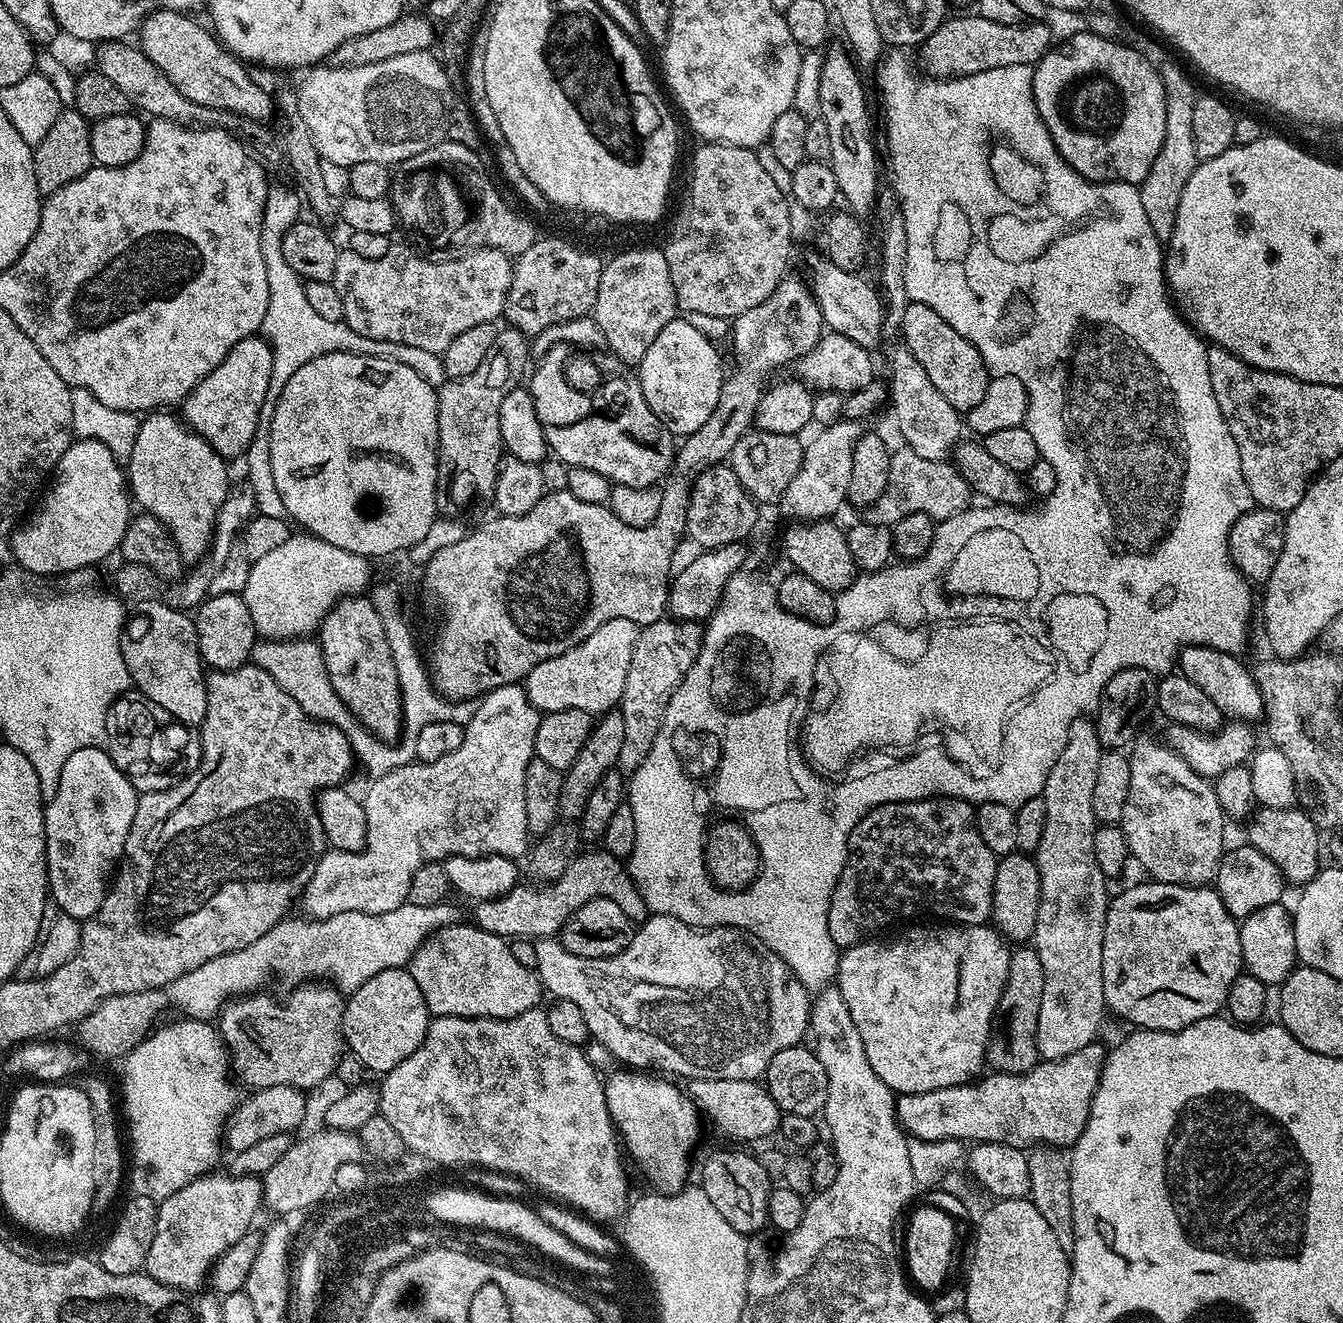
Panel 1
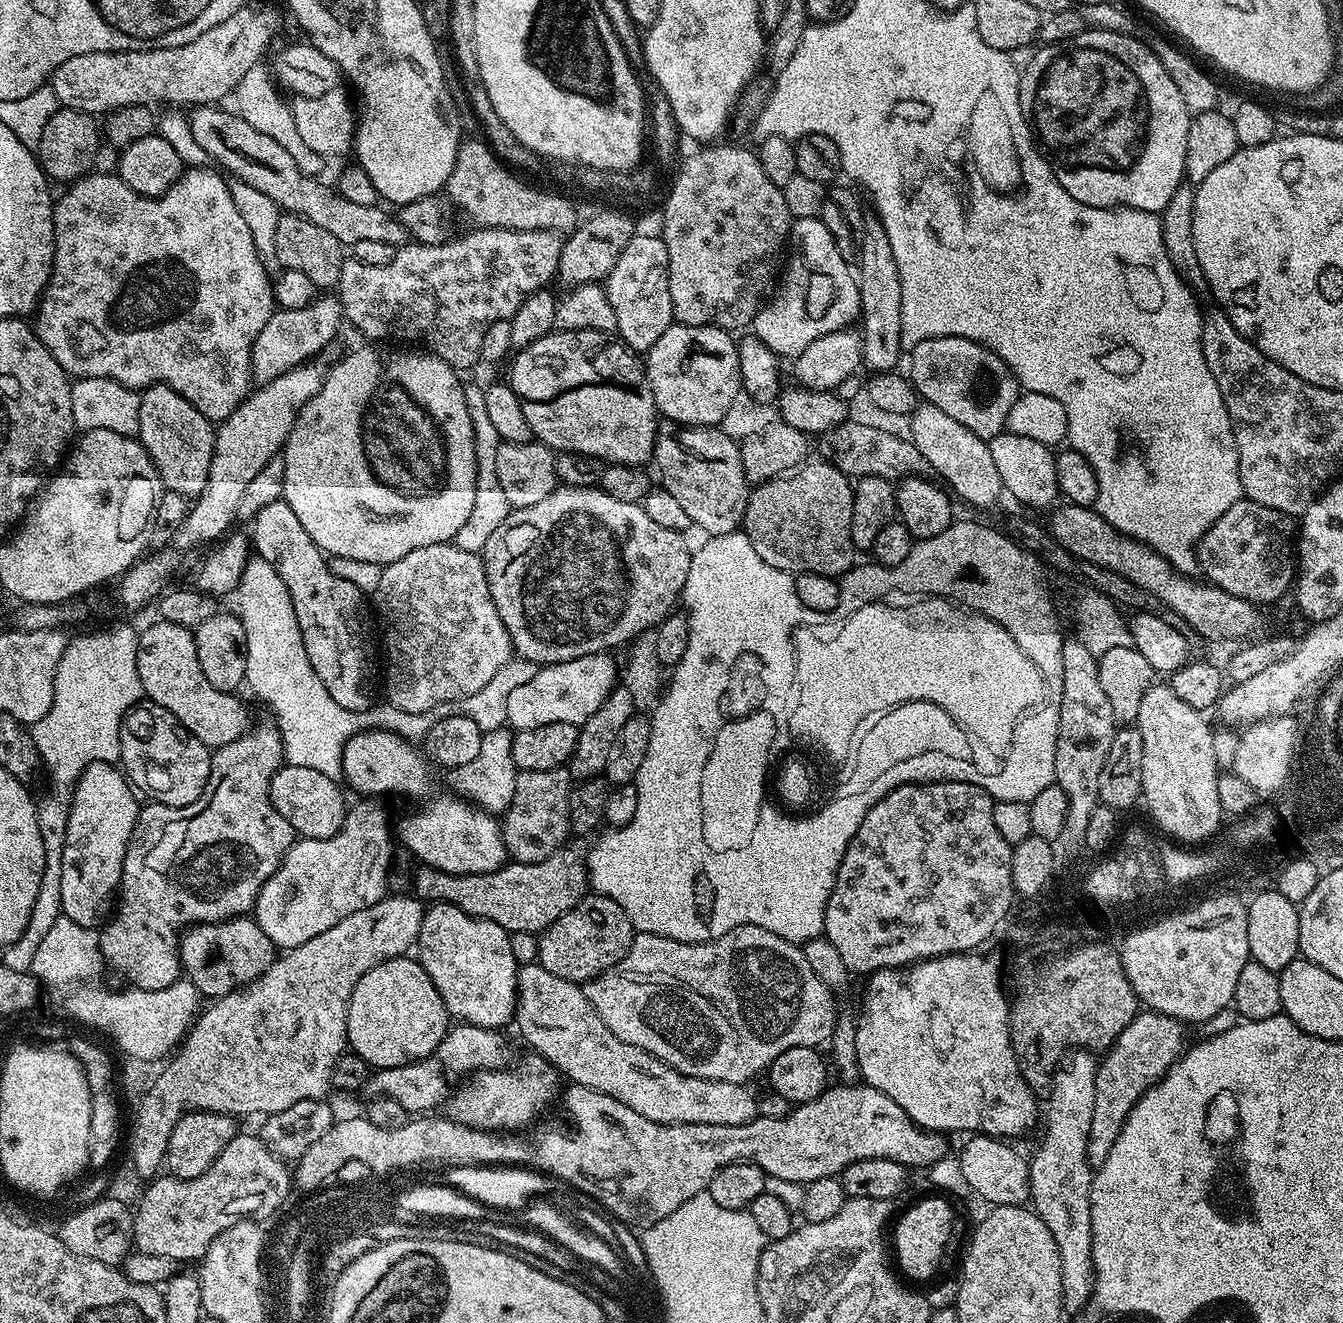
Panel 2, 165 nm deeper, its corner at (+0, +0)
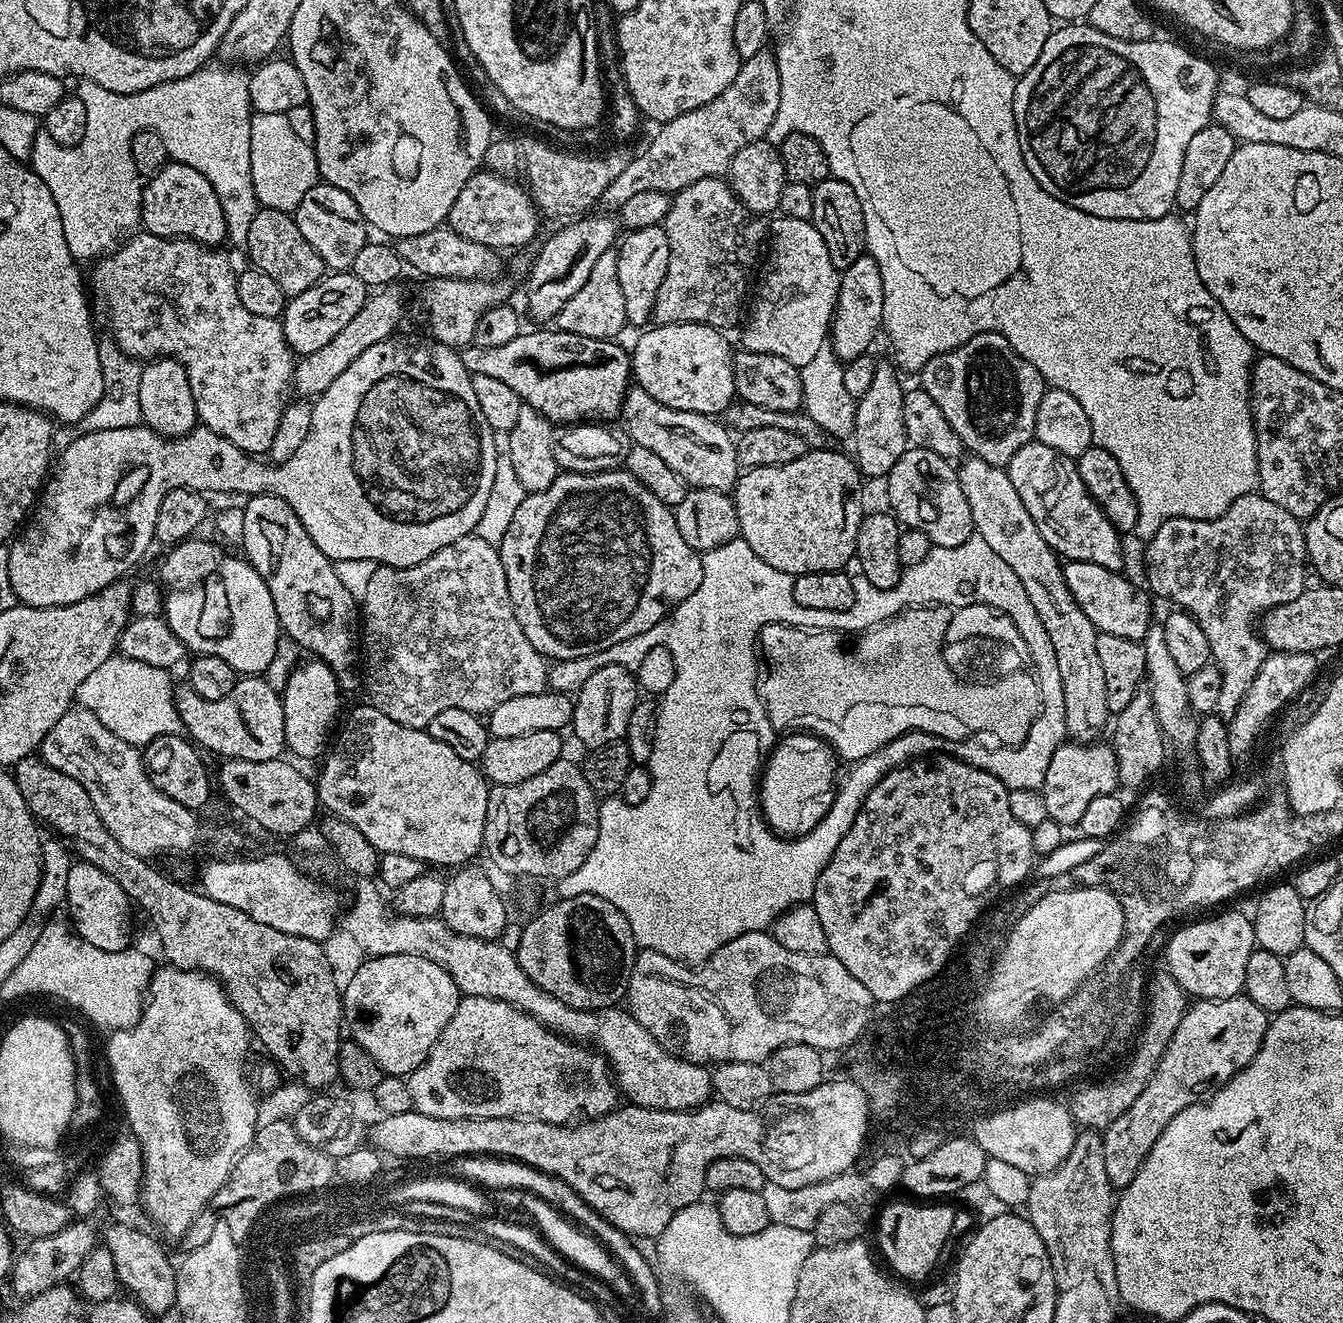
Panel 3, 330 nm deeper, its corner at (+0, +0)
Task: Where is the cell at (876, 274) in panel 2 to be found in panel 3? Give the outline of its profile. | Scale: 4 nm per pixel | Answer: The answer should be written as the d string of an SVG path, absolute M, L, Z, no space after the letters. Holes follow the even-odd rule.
M877 363L874 379L870 381L866 394L862 394L862 398L855 401L856 452L854 451L854 459L865 477L883 477L889 467L894 462L898 462L898 458L902 458L902 454L910 446L908 428L904 424L906 391L899 384L901 373L891 363L888 364Z

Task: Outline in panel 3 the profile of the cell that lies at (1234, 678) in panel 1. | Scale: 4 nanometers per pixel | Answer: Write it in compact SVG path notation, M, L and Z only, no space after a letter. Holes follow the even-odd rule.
M1069 559L1064 564L1064 577L1070 594L1074 594L1074 602L1082 606L1082 614L1090 618L1097 633L1118 634L1118 638L1143 641L1149 628L1153 627L1149 593L1134 581L1127 580L1124 574L1106 570L1106 566L1098 566L1094 562Z

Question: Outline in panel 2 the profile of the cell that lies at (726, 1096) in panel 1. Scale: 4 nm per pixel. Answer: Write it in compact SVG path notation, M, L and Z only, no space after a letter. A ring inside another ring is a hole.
M539 962L519 965L516 973L516 1014L514 1017L514 1024L515 1027L520 1027L520 1032L524 1035L525 1042L532 1047L529 1049L544 1060L549 1060L550 1063L555 1066L556 1071L560 1073L561 1077L567 1078L571 1083L586 1086L595 1092L610 1094L610 1098L618 1098L618 1102L622 1102L622 1106L630 1106L630 1110L634 1110L634 1114L642 1114L642 1118L650 1118L650 1122L658 1122L659 1124L742 1126L746 1122L755 1120L758 1115L756 1111L757 1097L755 1095L752 1096L751 1087L743 1084L735 1084L734 1082L722 1082L721 1080L707 1080L706 1078L687 1076L678 1070L674 1070L669 1064L663 1064L662 1061L658 1058L654 1058L646 1050L642 1050L638 1046L630 1046L630 1042L622 1042L622 1038L618 1038L618 1034L614 1034L610 1030L610 1026L606 1026L606 1022L602 1022L602 1018L598 1018L598 1010L594 1010L594 1006L586 998L586 994L581 985L570 982L566 978L558 978L558 974L550 974L550 970L543 968Z

